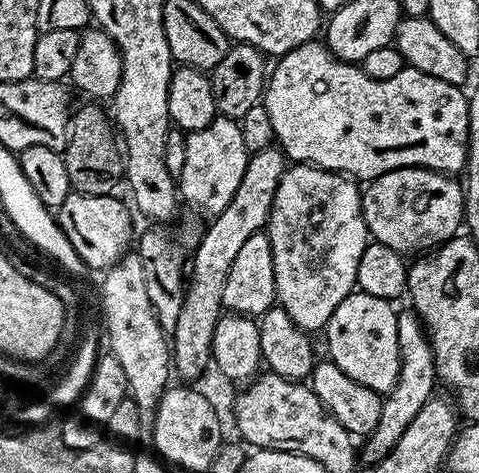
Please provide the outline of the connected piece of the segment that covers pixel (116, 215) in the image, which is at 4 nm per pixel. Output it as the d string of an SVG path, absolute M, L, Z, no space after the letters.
M71 192L67 200L63 200L63 204L55 210L57 224L75 248L77 255L83 259L86 267L93 269L94 266L98 272L115 265L130 249L129 237L133 234L133 222L129 219L130 207L125 207L115 197L112 193L83 195Z

